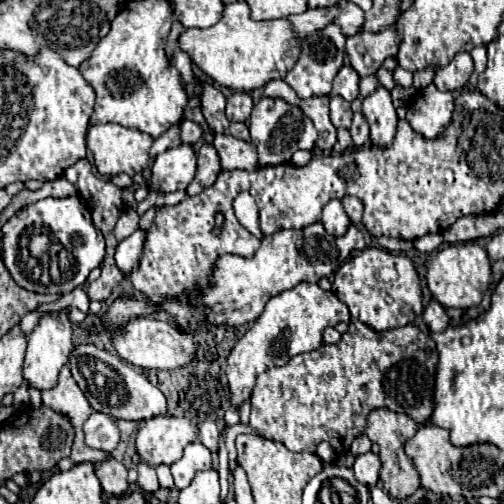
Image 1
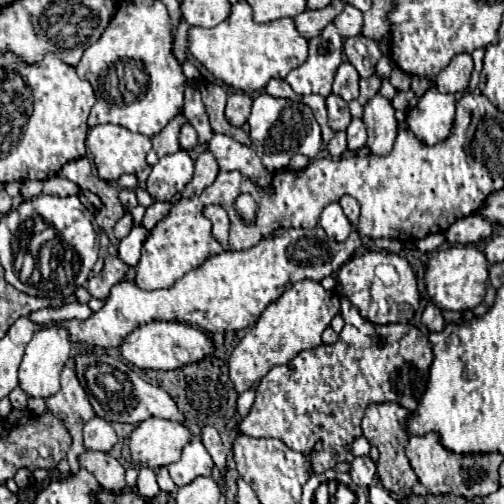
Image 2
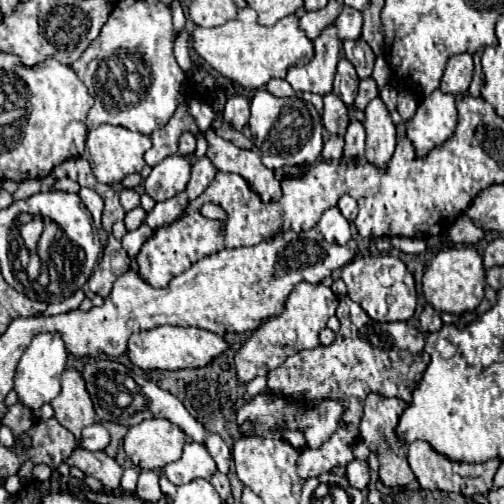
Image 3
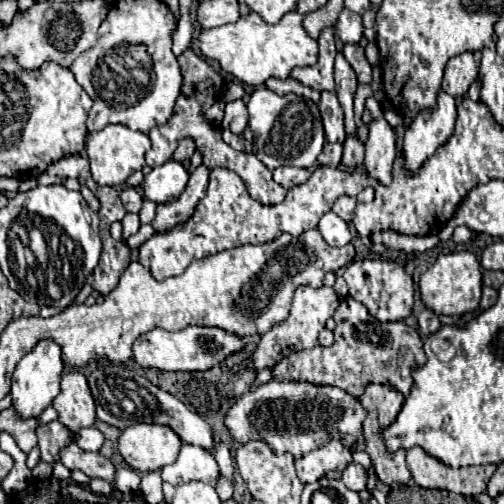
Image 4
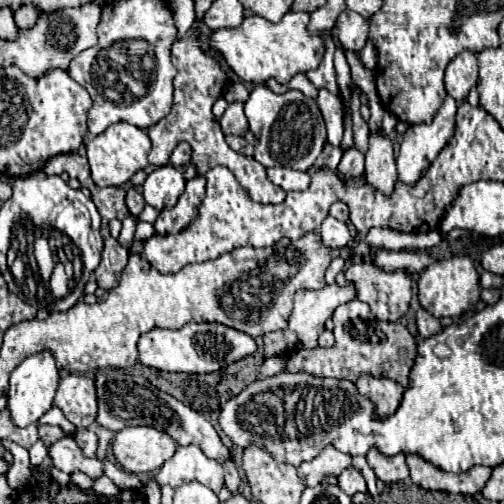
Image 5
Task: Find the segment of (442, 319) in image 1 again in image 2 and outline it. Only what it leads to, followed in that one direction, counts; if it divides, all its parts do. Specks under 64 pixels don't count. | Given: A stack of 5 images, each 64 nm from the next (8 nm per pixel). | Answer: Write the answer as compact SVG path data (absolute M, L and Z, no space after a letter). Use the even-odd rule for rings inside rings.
M428 304L424 314L422 314L422 324L430 330L430 332L440 332L444 330L444 318L442 318L442 312L436 304Z

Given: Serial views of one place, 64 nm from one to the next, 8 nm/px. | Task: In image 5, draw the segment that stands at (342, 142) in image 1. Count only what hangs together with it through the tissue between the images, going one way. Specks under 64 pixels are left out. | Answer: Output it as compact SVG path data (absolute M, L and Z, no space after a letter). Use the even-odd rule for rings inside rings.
M326 144L314 166L316 166L316 168L326 168L326 170L336 172L336 166L338 166L340 158L342 158L342 150L340 150L340 148L332 148L330 144Z

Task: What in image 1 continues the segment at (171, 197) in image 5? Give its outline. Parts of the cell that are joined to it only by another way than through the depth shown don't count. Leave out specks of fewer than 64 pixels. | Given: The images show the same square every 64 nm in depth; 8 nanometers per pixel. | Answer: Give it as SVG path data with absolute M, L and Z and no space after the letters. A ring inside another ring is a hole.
M180 144L160 156L152 164L150 188L160 192L186 190L196 172L196 152L188 144Z

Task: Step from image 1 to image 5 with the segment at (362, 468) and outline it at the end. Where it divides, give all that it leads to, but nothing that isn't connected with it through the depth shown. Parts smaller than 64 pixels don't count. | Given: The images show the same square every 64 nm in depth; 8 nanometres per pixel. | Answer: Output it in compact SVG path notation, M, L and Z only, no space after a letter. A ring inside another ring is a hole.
M346 468L340 476L338 476L338 486L340 490L344 490L348 496L356 494L356 492L366 492L366 482L362 478L362 474L356 468Z

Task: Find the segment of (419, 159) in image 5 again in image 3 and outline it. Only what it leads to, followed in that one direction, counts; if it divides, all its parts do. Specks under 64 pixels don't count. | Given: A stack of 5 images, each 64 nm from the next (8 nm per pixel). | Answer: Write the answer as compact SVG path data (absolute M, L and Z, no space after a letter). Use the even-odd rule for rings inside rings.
M436 90L420 102L414 118L406 124L406 136L412 142L416 156L422 158L432 148L446 142L454 134L454 128L456 128L454 96Z

